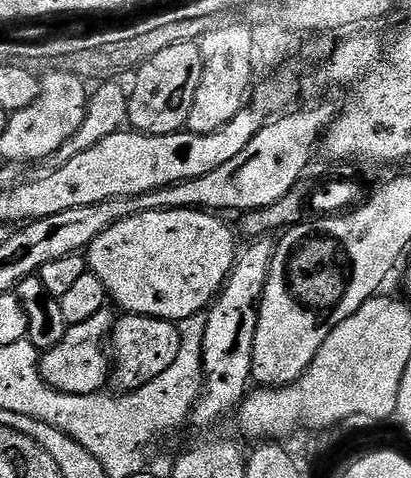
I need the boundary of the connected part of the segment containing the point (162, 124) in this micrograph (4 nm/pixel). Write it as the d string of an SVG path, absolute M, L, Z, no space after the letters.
M197 42L171 44L155 56L151 56L136 71L137 79L129 95L128 125L143 134L175 134L186 129L185 121L191 112L191 100L195 100L195 88L199 88L201 75L201 47Z

